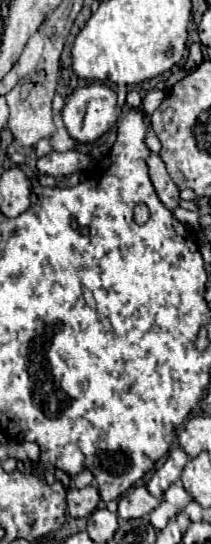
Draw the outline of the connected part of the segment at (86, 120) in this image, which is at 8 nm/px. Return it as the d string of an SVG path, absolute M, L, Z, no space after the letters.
M103 83L75 89L61 111L65 129L77 143L95 143L117 123L117 115L117 93Z

